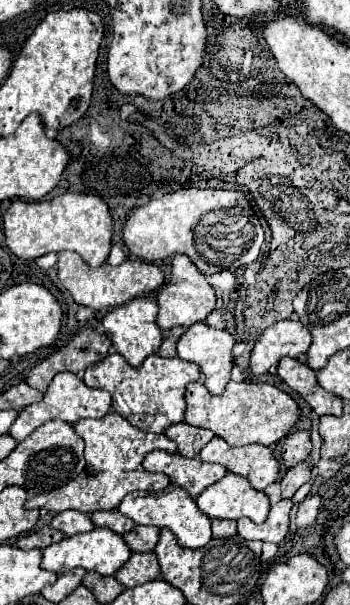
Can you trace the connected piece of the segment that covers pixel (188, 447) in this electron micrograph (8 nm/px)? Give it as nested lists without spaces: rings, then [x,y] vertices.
[[[178,423],[172,425],[164,431],[164,435],[168,439],[172,439],[178,445],[178,453],[182,457],[198,457],[200,449],[214,437],[212,431],[206,429],[196,429],[196,427],[188,427],[186,423]]]

